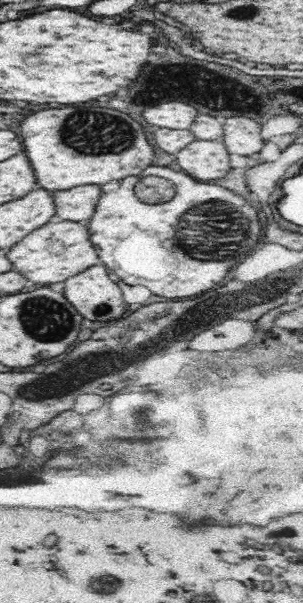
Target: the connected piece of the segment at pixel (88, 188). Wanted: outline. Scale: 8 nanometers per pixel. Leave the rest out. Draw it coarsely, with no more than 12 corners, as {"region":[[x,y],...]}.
{"region":[[98,184],[54,192],[55,220],[89,221]]}

